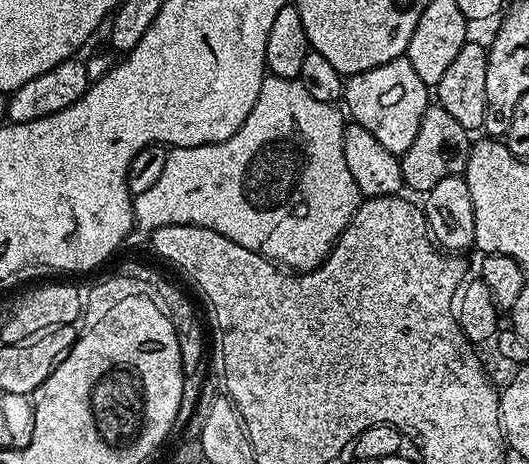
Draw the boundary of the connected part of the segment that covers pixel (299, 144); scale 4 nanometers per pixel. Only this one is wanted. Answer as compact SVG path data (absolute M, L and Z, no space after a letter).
M267 75L260 86L260 98L256 98L256 106L248 118L244 118L244 126L238 128L232 138L228 138L219 144L205 144L195 148L175 148L171 147L166 154L164 170L160 173L160 178L149 190L144 190L144 194L133 197L134 202L134 223L137 231L143 234L154 232L160 226L169 224L195 224L201 228L211 228L216 230L216 234L224 234L232 242L252 250L256 254L265 256L266 259L277 262L290 270L313 270L329 256L334 244L338 240L338 235L348 226L348 222L354 216L354 210L360 203L360 193L352 182L352 174L348 170L348 162L344 158L344 134L346 133L347 121L343 113L333 104L328 102L316 102L308 90L299 80L289 80L279 76Z

